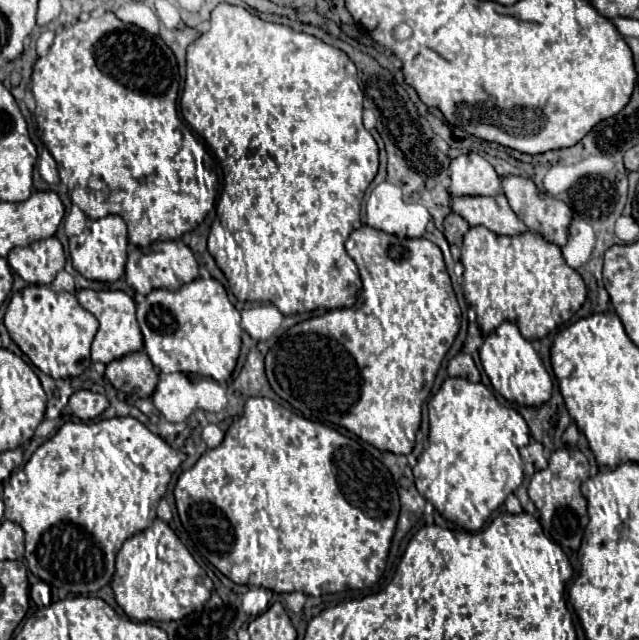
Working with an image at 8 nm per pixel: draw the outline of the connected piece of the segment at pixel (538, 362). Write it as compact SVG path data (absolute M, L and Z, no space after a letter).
M502 322L494 332L490 332L480 348L482 366L492 382L492 388L510 402L522 402L526 406L538 406L550 398L552 380L542 364L542 358L532 348L532 344L520 334L514 322Z

